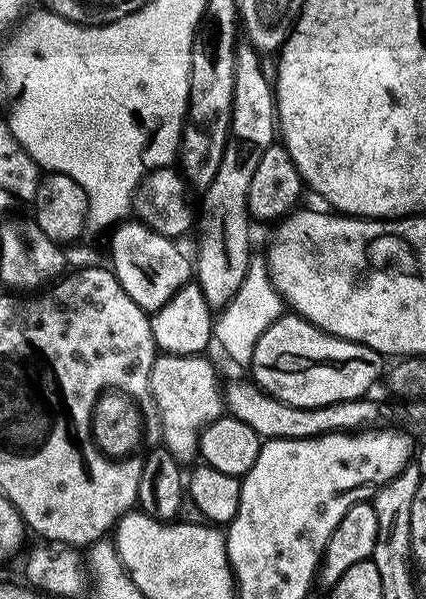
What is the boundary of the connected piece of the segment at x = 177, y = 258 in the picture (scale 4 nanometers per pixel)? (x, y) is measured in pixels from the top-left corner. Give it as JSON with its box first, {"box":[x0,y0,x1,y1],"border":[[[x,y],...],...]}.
{"box":[108,220,192,312],"border":[[[141,220],[132,221],[121,221],[113,227],[108,266],[114,271],[120,288],[124,288],[124,292],[128,292],[128,296],[132,296],[142,310],[153,312],[166,304],[181,286],[191,281],[192,262],[182,255],[175,239],[166,238]]]}

